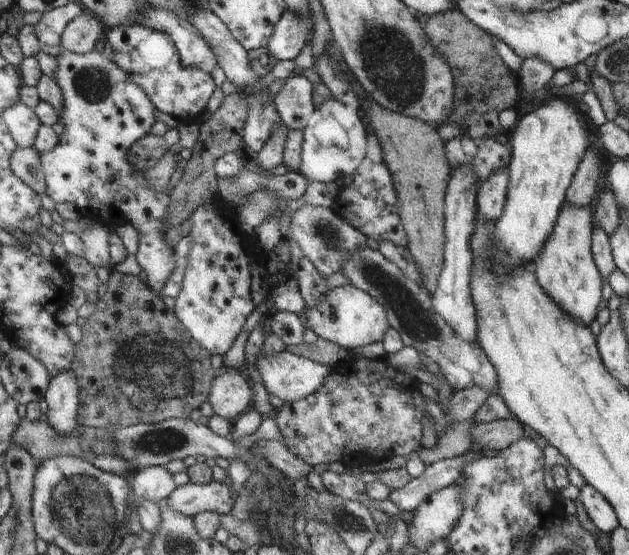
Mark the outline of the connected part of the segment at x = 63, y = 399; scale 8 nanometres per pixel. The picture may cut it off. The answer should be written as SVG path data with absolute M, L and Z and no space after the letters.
M71 369L50 378L43 399L48 405L47 424L54 432L70 434L78 428L79 385Z

